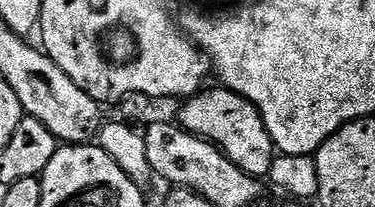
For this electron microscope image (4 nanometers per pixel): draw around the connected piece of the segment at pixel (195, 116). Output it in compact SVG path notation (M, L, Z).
M215 85L212 91L204 89L198 95L190 96L180 107L183 108L179 111L177 123L187 134L218 147L220 153L244 175L270 176L271 166L277 161L275 143L269 137L269 129L265 129L261 113L249 100L228 87Z

